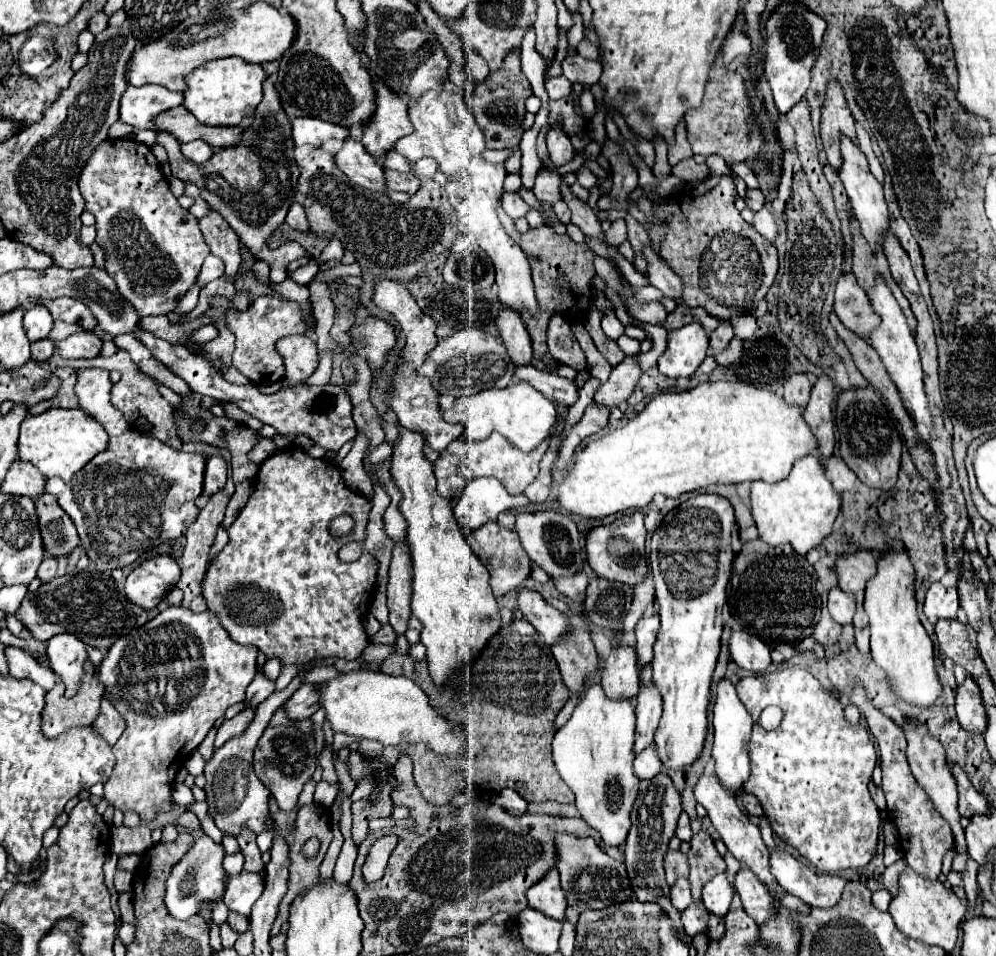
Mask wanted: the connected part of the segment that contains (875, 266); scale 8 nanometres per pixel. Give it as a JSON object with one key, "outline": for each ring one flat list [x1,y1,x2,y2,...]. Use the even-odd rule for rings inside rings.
{"outline":[[853,219,851,227,853,227,853,241,855,241,855,245,853,245,853,273,857,277,857,283,861,285,861,289,869,291,871,287,875,287,877,279,881,277,885,281,885,285,891,289,891,293,895,295,897,303,903,309,903,315,909,321,911,331,915,333,915,327,917,327,915,315,913,315,911,307,909,307,909,301,905,299,905,295,901,293,901,289,897,287,897,283,893,281,893,277,889,273,889,265,887,265,885,253,881,249,879,249,879,253,871,253,871,247,863,239,863,235,859,233,859,225,857,225,855,219]]}

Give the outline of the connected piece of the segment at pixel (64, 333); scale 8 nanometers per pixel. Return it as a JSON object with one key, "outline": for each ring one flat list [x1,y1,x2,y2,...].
{"outline":[[55,321,55,329,51,331,51,339,53,341,63,341,63,339,67,339,67,337,71,337,73,333,77,333,77,331,83,331,83,329,79,329,77,325,67,325,67,323,63,323,63,321]]}

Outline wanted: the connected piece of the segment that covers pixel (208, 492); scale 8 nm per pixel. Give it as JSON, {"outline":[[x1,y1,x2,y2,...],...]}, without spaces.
{"outline":[[213,455,207,459,207,467,205,467,205,479,203,479,203,493,205,497,211,497,213,493,217,493,219,489,223,489,227,479,227,463,223,457]]}

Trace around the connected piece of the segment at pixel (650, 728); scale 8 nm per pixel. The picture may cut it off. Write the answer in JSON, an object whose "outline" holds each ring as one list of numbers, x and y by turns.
{"outline":[[655,683,643,685,643,689,637,695,637,705,635,705,635,715,637,715,635,751,637,753,653,743,653,737,661,719,661,705,663,705,663,699]]}

